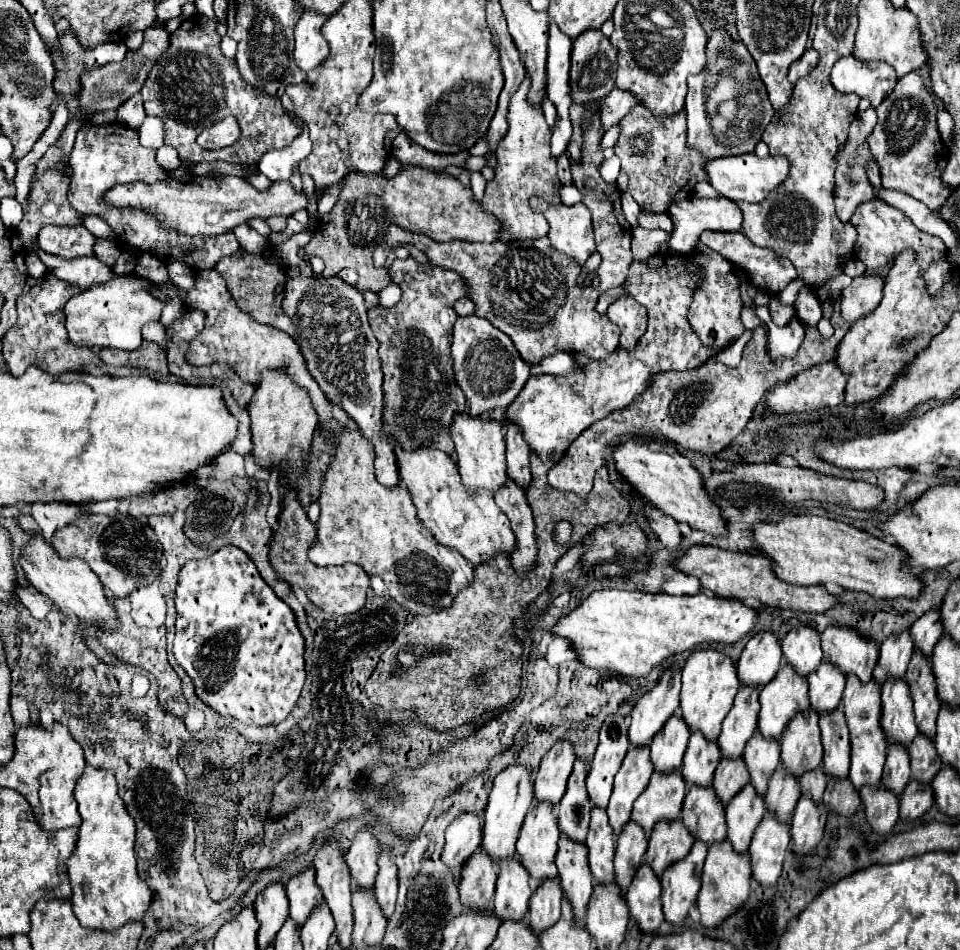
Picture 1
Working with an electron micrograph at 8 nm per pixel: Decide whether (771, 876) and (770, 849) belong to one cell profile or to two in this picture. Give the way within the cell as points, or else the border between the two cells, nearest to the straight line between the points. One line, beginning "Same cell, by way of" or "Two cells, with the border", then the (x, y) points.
Same cell, by way of (765, 863)

